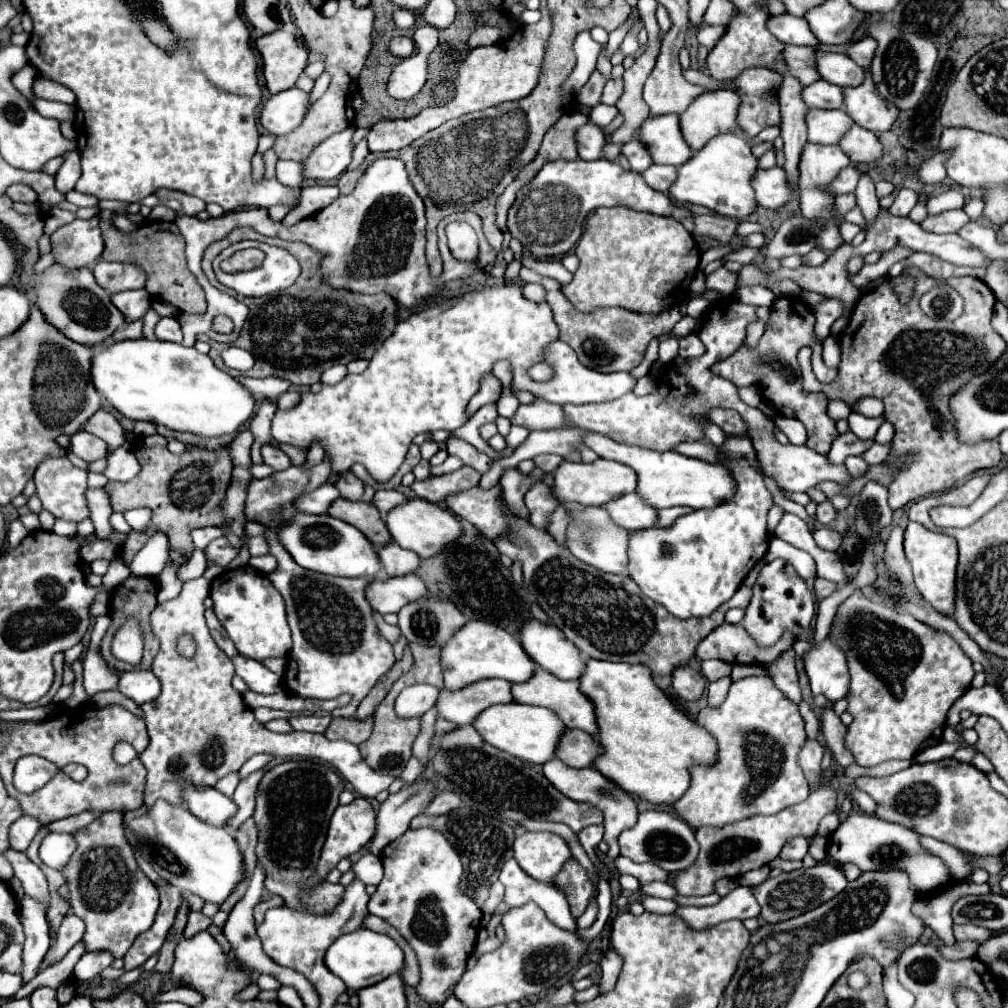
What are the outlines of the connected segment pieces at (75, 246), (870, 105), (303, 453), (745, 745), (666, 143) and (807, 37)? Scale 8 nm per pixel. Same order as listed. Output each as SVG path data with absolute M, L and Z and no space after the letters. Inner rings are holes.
M91 217L87 221L75 219L73 223L59 227L51 235L51 245L53 245L53 255L55 255L57 263L61 263L65 267L91 267L93 263L97 263L97 259L103 251L103 239L101 239L101 231L99 231L99 217Z
M869 67L863 71L865 71L865 79L861 85L843 87L843 97L845 97L843 105L845 105L845 111L849 113L849 117L857 125L861 125L863 129L869 129L873 133L883 133L893 125L899 109L895 107L894 103L883 99L877 93Z
M281 445L281 449L291 457L291 462L294 466L305 463L305 459L307 459L307 449L305 449L305 447L289 447L289 445Z
M745 677L731 683L729 695L719 709L705 707L697 715L697 723L711 731L717 741L717 761L713 765L697 765L689 769L691 785L685 795L673 803L673 811L687 821L693 829L699 827L725 827L737 823L739 819L749 819L753 815L773 815L785 807L797 805L807 799L809 785L799 767L799 753L805 745L805 721L799 715L795 703L791 703L773 683L771 677Z
M649 115L637 129L635 139L645 143L645 147L649 147L653 163L679 167L693 155L693 149L689 149L687 143L683 141L679 129L679 115L663 115L663 117Z
M789 13L771 15L771 17L767 19L767 27L769 27L769 31L771 31L781 43L809 45L809 47L819 45L819 41L817 41L815 35L811 33L807 21L801 19L801 17L793 17L793 15L789 15Z

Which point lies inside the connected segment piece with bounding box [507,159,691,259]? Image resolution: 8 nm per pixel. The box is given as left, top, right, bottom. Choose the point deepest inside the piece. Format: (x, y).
(547, 216)

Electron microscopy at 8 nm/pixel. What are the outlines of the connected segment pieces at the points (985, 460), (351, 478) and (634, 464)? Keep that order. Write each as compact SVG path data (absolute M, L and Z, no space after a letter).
M915 269L903 271L903 275L915 277L915 295L909 303L901 303L895 289L889 283L883 283L865 293L859 299L859 305L855 305L849 325L839 337L841 367L839 377L833 383L821 385L815 379L810 347L803 347L797 355L805 391L823 391L829 399L843 399L847 405L853 405L863 395L879 397L885 403L883 415L895 425L893 449L887 461L909 451L917 455L917 461L899 471L889 485L891 509L901 509L913 499L945 491L973 471L999 465L1001 451L997 439L975 445L957 439L957 421L949 411L949 395L953 395L961 383L969 383L979 371L987 371L993 361L1007 351L1007 343L991 327L995 295L983 281L973 277L949 279L947 283L963 297L965 311L955 321L935 321L919 309L919 297L925 289L935 287L937 281Z
M351 471L339 473L339 479L335 481L335 487L341 491L341 497L351 499L351 501L359 501L361 495L363 495L361 479L357 479Z
M591 433L585 437L585 445L593 449L601 459L611 459L617 463L623 463L631 467L637 475L637 489L635 493L649 503L649 507L675 507L675 505L687 505L691 509L705 509L715 507L727 499L733 497L735 483L731 473L721 467L719 463L707 463L701 459L685 457L677 451L649 451L643 447L629 447L627 443L617 443L605 435Z

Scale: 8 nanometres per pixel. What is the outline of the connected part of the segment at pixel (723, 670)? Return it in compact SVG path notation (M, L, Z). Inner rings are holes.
M701 661L701 673L705 675L707 681L715 681L719 677L729 677L731 673L731 663L725 661Z

